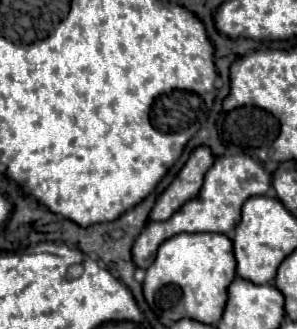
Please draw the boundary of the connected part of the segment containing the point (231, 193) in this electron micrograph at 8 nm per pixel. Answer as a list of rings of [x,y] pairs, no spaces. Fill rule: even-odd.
[[[245,154],[237,156],[221,156],[215,160],[215,164],[207,170],[203,188],[195,198],[185,202],[169,220],[165,222],[149,222],[141,236],[137,236],[133,244],[133,264],[141,270],[147,270],[157,254],[157,248],[167,238],[181,234],[181,232],[217,232],[217,234],[229,234],[241,216],[241,206],[251,196],[261,196],[269,192],[271,188],[271,176],[265,172],[265,168],[255,162],[253,158]]]

